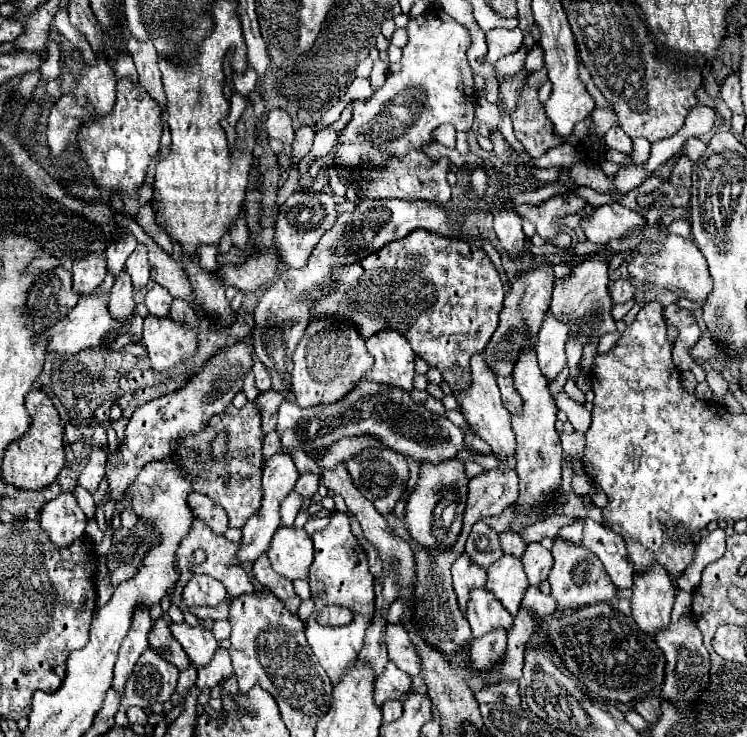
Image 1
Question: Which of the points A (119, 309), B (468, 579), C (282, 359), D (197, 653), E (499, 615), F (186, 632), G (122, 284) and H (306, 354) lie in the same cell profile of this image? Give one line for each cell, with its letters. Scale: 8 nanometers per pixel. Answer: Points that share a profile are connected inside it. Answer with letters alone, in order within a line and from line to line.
A G
B
C
D F
E
H

